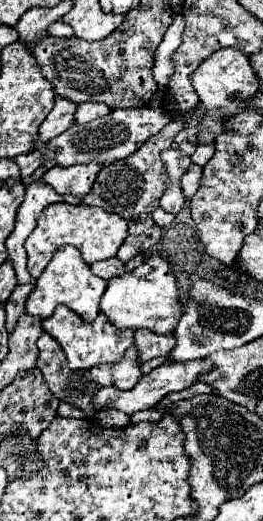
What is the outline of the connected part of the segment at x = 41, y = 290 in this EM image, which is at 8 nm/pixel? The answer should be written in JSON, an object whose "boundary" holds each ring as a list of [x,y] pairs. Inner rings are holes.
{"boundary":[[[62,246],[54,254],[50,264],[44,268],[42,276],[36,280],[36,288],[32,290],[32,294],[28,296],[28,302],[26,302],[26,312],[44,320],[44,318],[52,316],[52,312],[58,304],[66,304],[84,322],[94,322],[94,318],[100,314],[100,298],[106,290],[106,284],[108,284],[106,280],[92,274],[90,266],[84,262],[78,248]]]}

